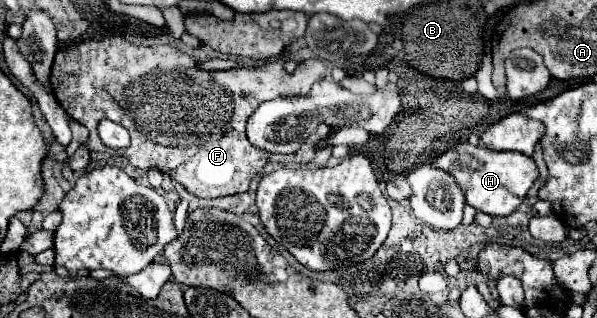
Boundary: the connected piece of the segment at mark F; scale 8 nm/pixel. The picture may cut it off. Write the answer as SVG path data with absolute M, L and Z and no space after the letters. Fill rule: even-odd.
M116 35L60 49L50 79L64 111L90 131L86 141L90 151L108 153L108 147L96 133L96 125L102 119L110 119L126 127L132 137L132 145L114 151L116 155L126 157L130 165L138 169L158 167L188 193L202 199L244 193L250 179L268 163L310 163L332 133L330 127L318 125L316 133L306 139L302 149L294 155L262 151L250 145L244 133L248 117L262 101L308 95L312 83L326 77L326 65L322 61L304 61L294 73L284 69L282 59L262 67L238 67L228 71L198 71L196 63L196 59L176 47L138 47Z

